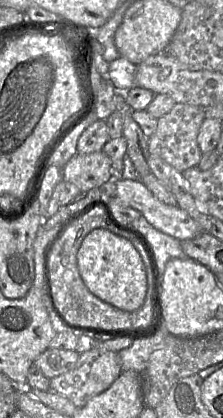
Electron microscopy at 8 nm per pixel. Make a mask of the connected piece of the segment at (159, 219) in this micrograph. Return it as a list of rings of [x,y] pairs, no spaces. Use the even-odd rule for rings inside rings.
[[[121,179],[110,184],[108,197],[117,197],[124,205],[137,210],[155,229],[179,241],[192,239],[203,232],[198,223],[178,205],[159,201],[141,180]]]

